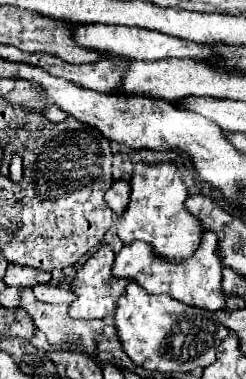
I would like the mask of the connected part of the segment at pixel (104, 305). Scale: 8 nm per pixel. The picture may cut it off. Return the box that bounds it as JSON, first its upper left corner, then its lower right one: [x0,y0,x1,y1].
[68,245,128,319]

